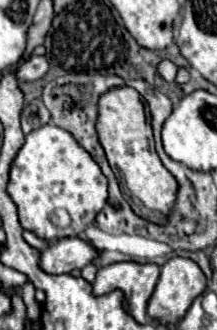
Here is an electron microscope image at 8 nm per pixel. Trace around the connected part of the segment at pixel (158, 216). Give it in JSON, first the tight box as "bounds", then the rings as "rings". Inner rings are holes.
{"bounds":[97,87,177,223],"rings":[[[113,87],[99,97],[97,107],[97,135],[99,143],[105,149],[109,165],[119,179],[123,197],[131,205],[131,209],[153,223],[165,223],[169,207],[175,203],[177,183],[173,175],[163,167],[161,159],[153,149],[153,133],[149,127],[149,113],[145,111],[145,103],[137,91],[131,87]],[[127,145],[133,147],[133,155],[127,153]]]}

